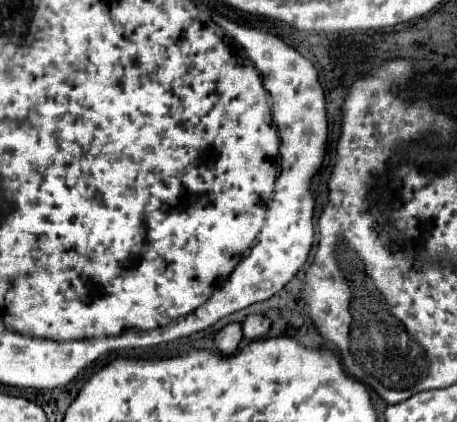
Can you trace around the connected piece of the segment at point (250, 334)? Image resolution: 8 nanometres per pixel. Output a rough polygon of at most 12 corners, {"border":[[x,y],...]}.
{"border":[[262,314],[246,316],[242,334],[246,340],[262,338],[270,320]]}

